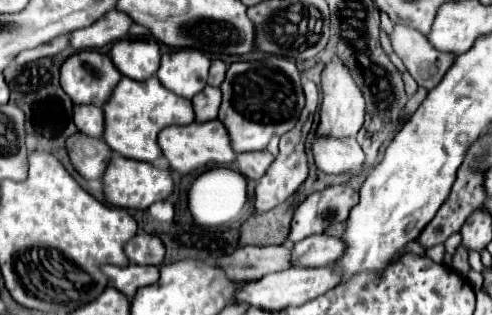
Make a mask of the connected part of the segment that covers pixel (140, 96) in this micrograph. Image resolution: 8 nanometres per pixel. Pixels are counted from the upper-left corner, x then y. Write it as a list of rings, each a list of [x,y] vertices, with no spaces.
[[[151,76],[143,82],[121,78],[121,82],[117,84],[117,90],[113,92],[113,98],[105,102],[103,114],[105,114],[103,140],[111,146],[111,150],[119,152],[125,158],[143,160],[143,162],[155,162],[161,156],[161,150],[157,146],[157,134],[165,126],[189,124],[195,120],[191,102],[165,90],[159,84],[157,76]]]

